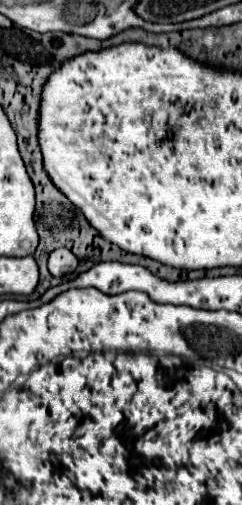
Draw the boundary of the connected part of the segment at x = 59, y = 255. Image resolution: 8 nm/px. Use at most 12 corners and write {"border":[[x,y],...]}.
{"border":[[68,249],[48,255],[48,269],[54,277],[74,273],[78,259]]}

